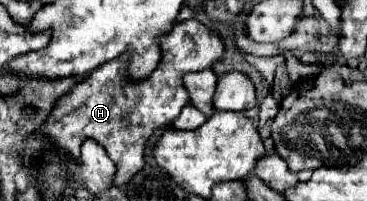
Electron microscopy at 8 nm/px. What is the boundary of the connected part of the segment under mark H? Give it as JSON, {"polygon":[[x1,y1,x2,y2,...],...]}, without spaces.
{"polygon":[[195,19,175,23,165,41,167,43,161,65,147,79,133,81,131,77,127,77,129,53,123,53,119,59,113,59,89,73,89,77,79,81,71,93,59,97,55,109,47,119,47,125,37,137,27,141,25,151,29,153,29,157,33,159,41,153,43,139,55,141,59,149,65,149,67,153,77,157,83,139,91,137,105,147,107,155,113,161,117,161,115,185,123,185,135,173,139,173,145,165,143,149,147,139,157,127,169,125,189,103,189,93,183,85,185,73,211,69,213,63,217,63,225,55,223,37]]}

